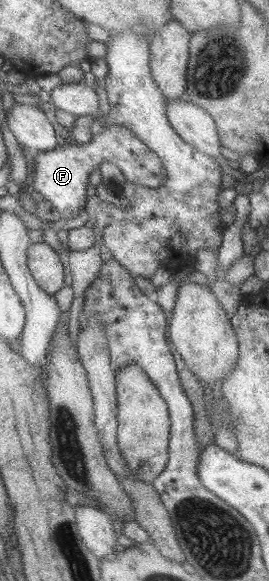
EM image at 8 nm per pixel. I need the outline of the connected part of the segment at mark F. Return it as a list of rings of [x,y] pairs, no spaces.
[[[112,124],[104,129],[94,129],[91,141],[75,146],[69,143],[57,144],[51,151],[33,152],[36,174],[31,185],[32,190],[40,192],[68,220],[82,212],[80,209],[87,202],[86,187],[88,176],[98,169],[101,162],[112,162],[139,189],[156,190],[167,183],[167,170],[159,156],[146,146],[131,130],[119,124]]]

